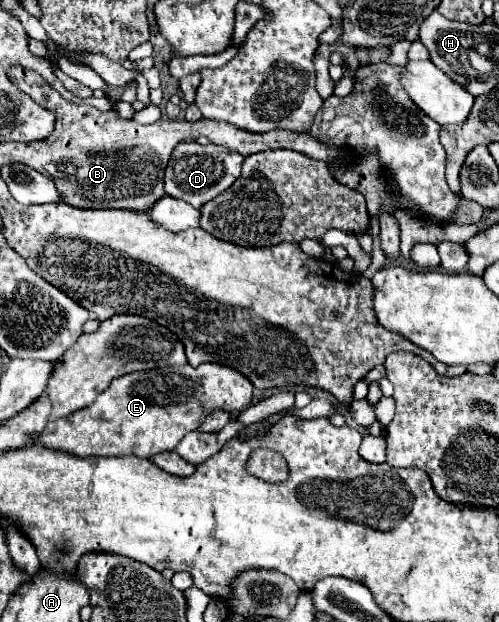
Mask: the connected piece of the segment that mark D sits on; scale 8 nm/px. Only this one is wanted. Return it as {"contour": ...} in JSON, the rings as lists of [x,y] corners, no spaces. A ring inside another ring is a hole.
{"contour":[[[184,141],[184,143],[176,145],[176,149],[172,151],[170,161],[166,165],[166,175],[164,175],[166,193],[176,199],[188,201],[192,207],[200,209],[204,203],[212,201],[222,191],[226,191],[240,177],[242,161],[244,161],[244,157],[240,153],[220,149],[214,143],[200,145],[196,141]]]}

